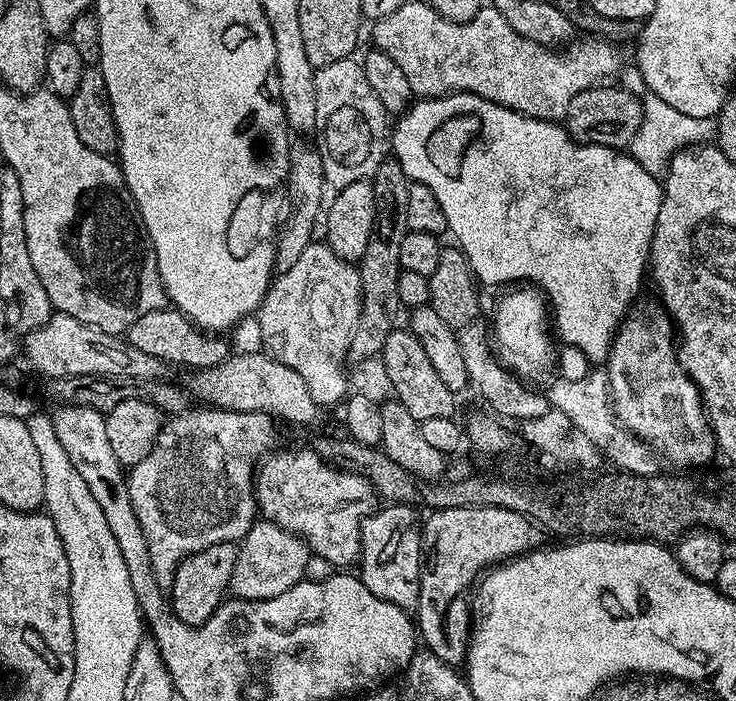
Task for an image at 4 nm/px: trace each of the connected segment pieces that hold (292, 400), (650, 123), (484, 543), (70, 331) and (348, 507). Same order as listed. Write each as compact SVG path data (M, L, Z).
M263 351L229 355L221 364L193 371L189 376L192 377L186 383L187 391L205 405L235 412L265 412L271 417L282 416L294 424L312 424L316 420L318 406L314 398L310 398L306 382L302 382L290 366L282 366L282 362Z
M625 67L619 73L619 87L625 88L630 94L640 97L642 110L642 126L638 126L638 134L634 134L630 145L630 155L642 166L642 170L660 174L667 169L672 155L684 148L704 146L715 137L716 120L713 118L694 118L691 114L682 114L682 110L674 110L674 106L662 102L658 94L648 90L639 68Z
M437 508L429 516L420 529L422 559L414 620L423 647L442 662L460 666L470 647L470 612L464 609L464 595L489 568L541 547L545 533L530 517L501 508Z
M53 311L52 317L42 326L38 326L38 330L24 337L22 352L23 355L28 355L33 370L41 372L47 378L125 375L159 380L166 371L163 360L154 358L154 354L138 350L138 346L129 344L127 339L111 332L103 332L86 322L78 322L78 318L70 314L57 311Z
M311 447L297 452L280 451L263 457L254 476L259 515L300 537L311 555L326 558L333 569L355 565L362 551L360 521L378 507L376 487L356 472L333 468Z

